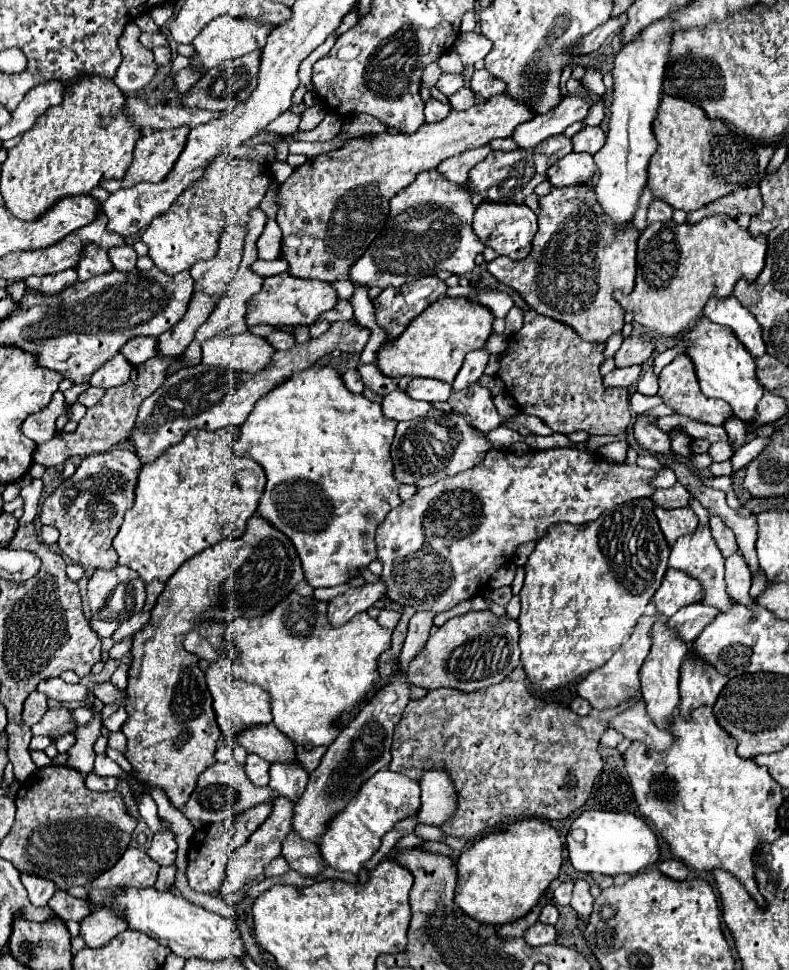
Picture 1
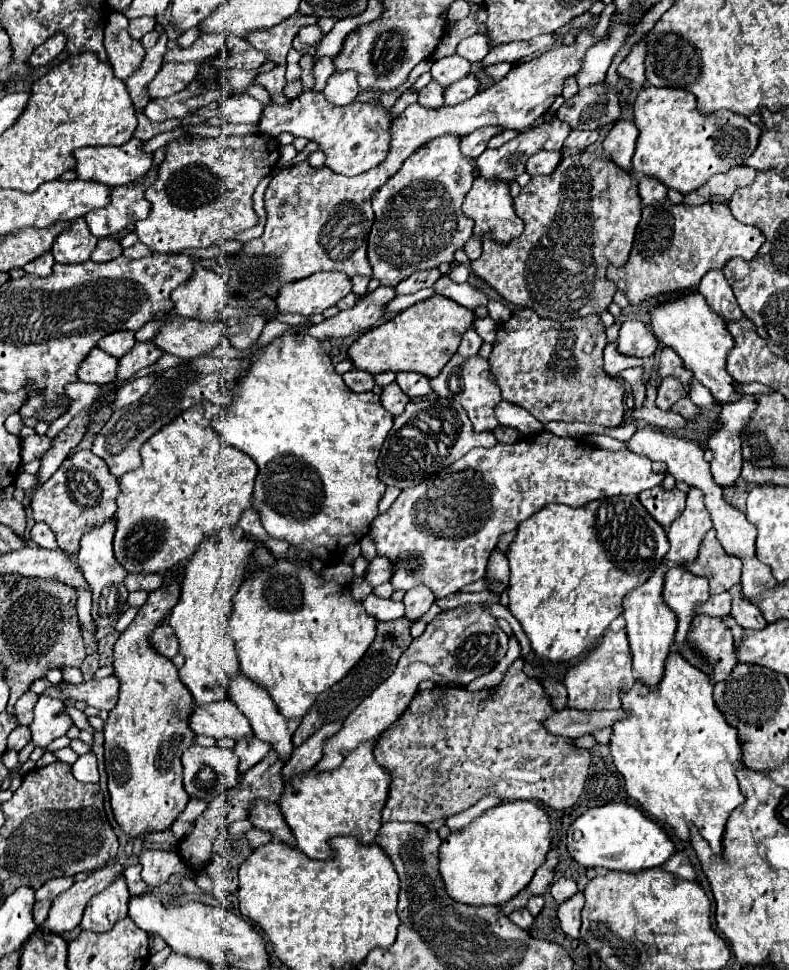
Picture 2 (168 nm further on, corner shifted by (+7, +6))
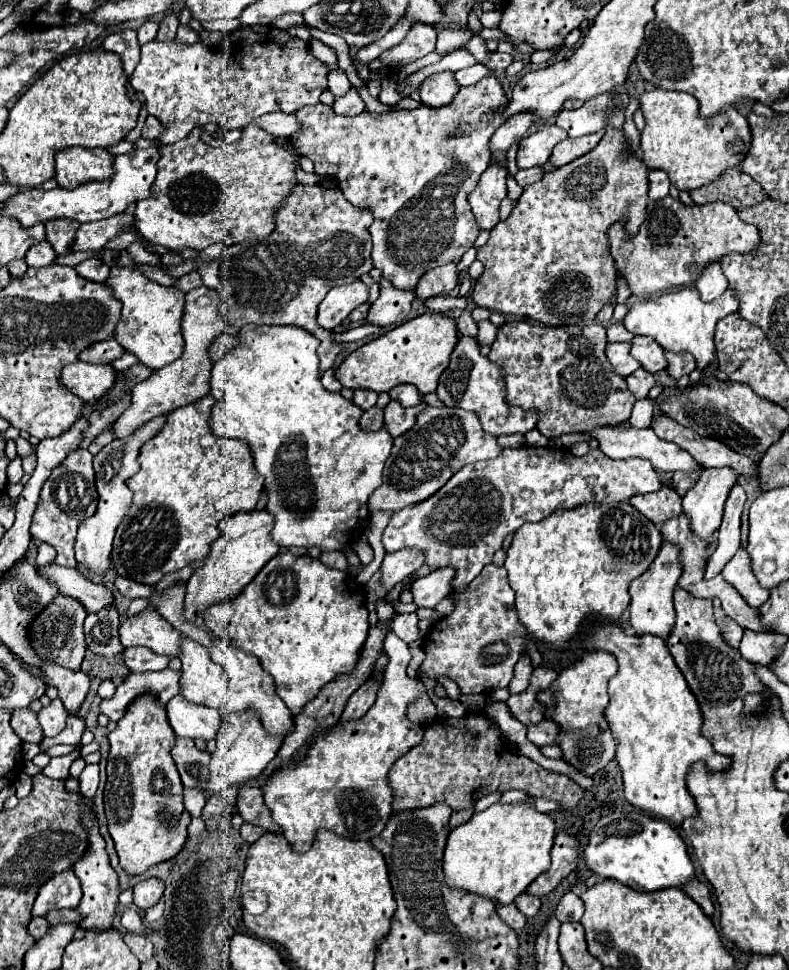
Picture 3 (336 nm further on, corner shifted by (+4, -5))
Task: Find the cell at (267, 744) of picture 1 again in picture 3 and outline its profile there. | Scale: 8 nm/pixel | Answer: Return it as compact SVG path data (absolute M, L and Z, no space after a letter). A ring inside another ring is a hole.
M176 695L166 705L168 721L176 733L176 737L190 739L216 739L218 731L224 725L224 715L220 709L210 709L204 705L188 703L182 695Z

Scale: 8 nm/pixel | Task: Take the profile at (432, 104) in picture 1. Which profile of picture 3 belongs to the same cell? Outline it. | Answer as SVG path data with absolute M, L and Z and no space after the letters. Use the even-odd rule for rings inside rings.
M450 71L436 73L422 83L422 91L420 91L422 93L422 105L426 105L426 107L450 105L458 89L460 89L460 85L454 83Z

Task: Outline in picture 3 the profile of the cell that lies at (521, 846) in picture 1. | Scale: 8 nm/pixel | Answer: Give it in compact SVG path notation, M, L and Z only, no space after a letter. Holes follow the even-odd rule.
M494 803L450 831L444 851L444 881L448 887L508 905L522 895L538 875L548 871L554 835L554 821L528 803Z

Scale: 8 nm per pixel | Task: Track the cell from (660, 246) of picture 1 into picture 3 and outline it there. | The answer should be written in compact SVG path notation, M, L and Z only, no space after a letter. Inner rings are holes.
M670 195L660 201L650 201L648 217L634 237L624 235L620 223L608 229L608 237L616 269L626 279L632 295L638 297L694 287L706 265L720 261L728 253L752 253L760 247L758 229L740 221L736 211L726 203L716 201L704 207L686 207Z

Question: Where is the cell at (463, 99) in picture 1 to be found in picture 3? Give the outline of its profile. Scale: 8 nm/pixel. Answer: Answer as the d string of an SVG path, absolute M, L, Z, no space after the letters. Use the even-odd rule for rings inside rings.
M484 77L482 81L460 87L452 105L434 109L434 107L418 107L418 109L398 109L390 113L372 113L362 111L354 117L342 117L332 111L330 105L316 103L310 107L302 107L294 113L300 123L300 131L296 131L288 141L300 151L300 155L312 159L314 171L318 175L334 175L338 187L344 197L358 205L368 207L374 213L374 223L370 225L372 235L372 261L374 267L382 271L382 277L388 279L396 289L408 291L418 285L418 279L434 267L458 263L462 255L474 245L480 229L468 205L468 193L472 193L478 185L480 175L486 171L490 163L488 155L488 139L504 119L480 119L488 109L496 111L496 107L504 107L506 95L496 77ZM456 127L466 127L470 133L452 135Z

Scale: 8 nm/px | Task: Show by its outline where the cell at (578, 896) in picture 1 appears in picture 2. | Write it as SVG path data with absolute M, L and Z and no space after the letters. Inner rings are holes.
M577 892L575 896L571 896L571 900L563 902L557 910L557 918L559 918L559 924L561 924L561 930L571 936L571 938L581 938L579 936L579 926L581 926L581 908L583 908L585 900L583 900L583 894Z

